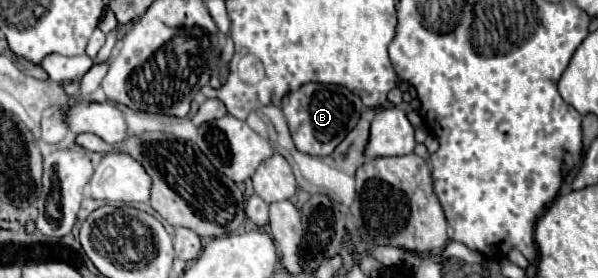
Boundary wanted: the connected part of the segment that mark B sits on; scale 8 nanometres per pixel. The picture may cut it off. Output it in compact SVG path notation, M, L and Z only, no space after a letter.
M306 83L298 91L288 93L280 109L284 113L296 149L312 157L326 157L332 155L334 149L344 141L344 137L356 127L364 105L358 95L354 95L346 87Z

